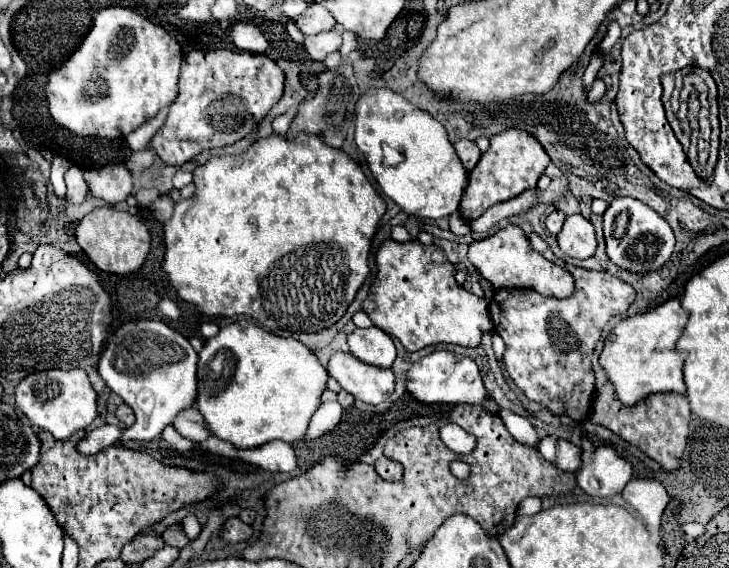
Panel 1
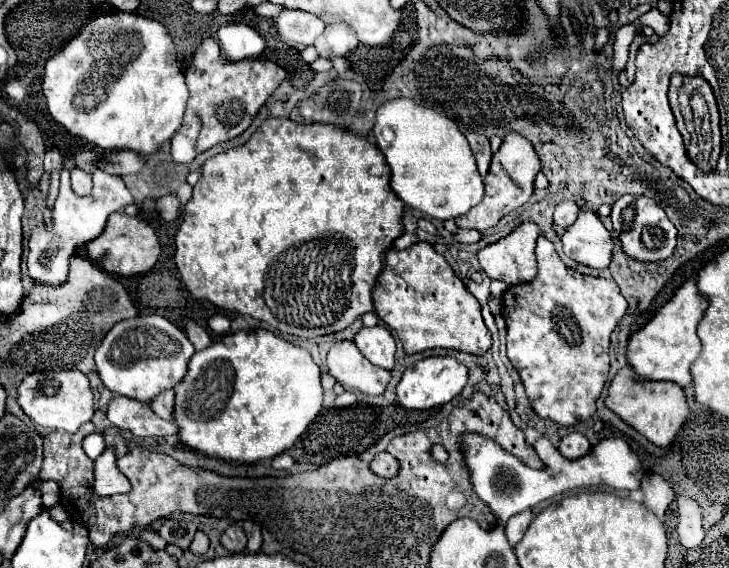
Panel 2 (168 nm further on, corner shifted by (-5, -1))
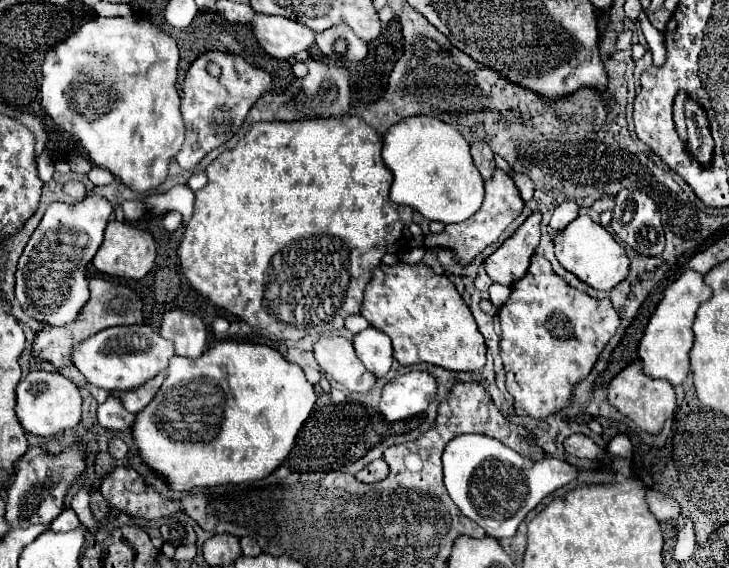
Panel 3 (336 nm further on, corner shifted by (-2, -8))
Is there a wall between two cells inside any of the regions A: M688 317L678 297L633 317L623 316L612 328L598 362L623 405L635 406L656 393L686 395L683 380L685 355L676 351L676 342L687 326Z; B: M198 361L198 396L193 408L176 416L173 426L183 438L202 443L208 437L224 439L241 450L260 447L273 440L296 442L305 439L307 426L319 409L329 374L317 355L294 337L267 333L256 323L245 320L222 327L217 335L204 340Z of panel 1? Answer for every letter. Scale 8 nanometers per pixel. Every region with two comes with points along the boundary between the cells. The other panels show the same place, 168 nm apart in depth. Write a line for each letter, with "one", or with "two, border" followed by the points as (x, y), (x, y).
A: one
B: two, border (194, 405), (202, 415), (205, 426), (212, 435)

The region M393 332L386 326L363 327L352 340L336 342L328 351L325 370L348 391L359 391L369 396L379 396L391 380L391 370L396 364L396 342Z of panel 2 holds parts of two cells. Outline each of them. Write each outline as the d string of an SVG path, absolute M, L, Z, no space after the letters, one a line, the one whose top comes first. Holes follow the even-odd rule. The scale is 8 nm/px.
M386 326L363 327L355 334L353 342L372 364L391 371L396 364L396 342L393 332Z
M352 340L336 342L328 351L325 370L348 391L379 396L391 380L391 371L376 366L363 356Z

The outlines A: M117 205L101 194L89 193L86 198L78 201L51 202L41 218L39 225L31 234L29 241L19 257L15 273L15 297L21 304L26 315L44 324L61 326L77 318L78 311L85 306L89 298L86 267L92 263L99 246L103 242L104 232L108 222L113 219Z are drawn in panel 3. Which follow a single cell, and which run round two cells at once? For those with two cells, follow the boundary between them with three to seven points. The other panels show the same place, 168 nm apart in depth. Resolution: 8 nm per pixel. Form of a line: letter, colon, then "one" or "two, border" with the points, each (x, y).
A: one

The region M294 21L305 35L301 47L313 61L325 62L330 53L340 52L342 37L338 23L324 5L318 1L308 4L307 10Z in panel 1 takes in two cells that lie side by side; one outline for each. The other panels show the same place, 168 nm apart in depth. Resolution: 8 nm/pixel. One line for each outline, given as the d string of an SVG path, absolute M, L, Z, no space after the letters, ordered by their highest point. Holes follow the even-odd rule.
M318 1L308 4L307 10L297 16L294 21L305 36L339 28L331 12Z
M339 28L332 31L322 31L315 35L305 36L301 47L313 61L325 62L325 58L334 51L340 52L342 37Z

